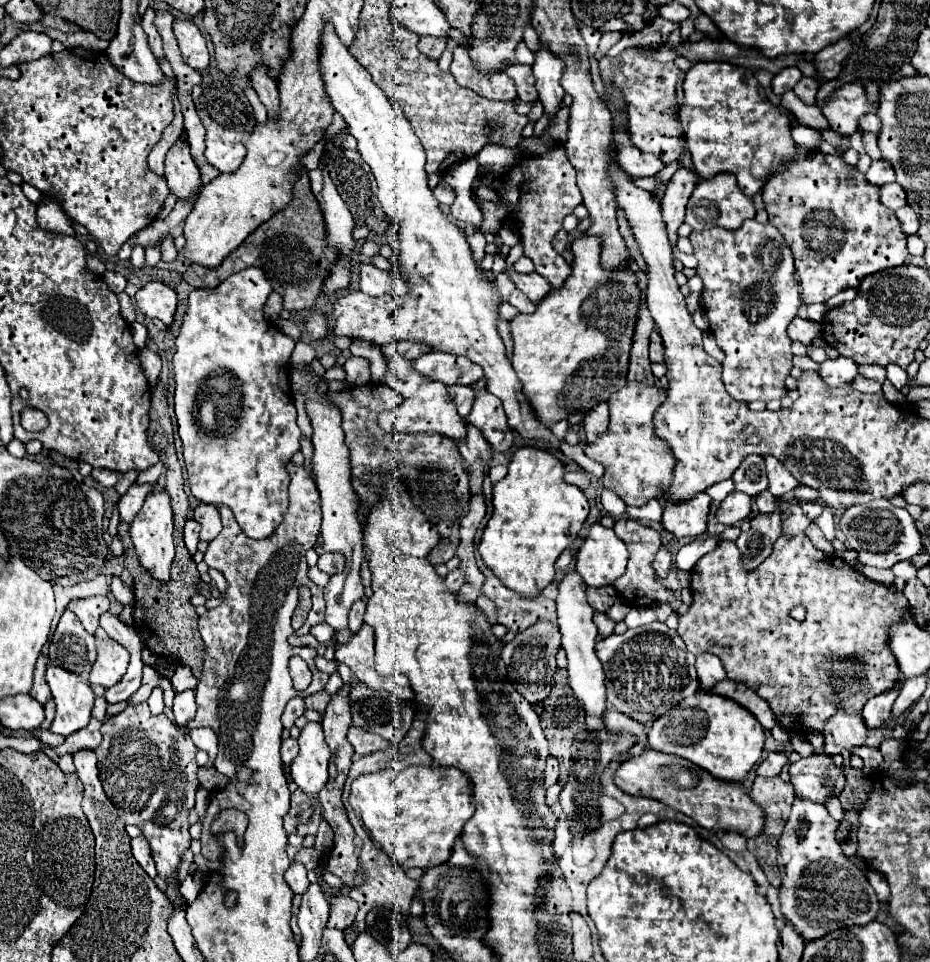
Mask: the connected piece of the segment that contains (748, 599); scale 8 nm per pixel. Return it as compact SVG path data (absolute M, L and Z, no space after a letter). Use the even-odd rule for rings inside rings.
M800 504L782 508L782 534L776 540L772 554L754 572L742 568L736 544L722 540L690 570L694 602L686 614L678 614L676 628L678 636L686 642L688 652L694 656L706 652L718 656L728 678L756 690L758 696L768 700L776 722L784 730L796 734L822 732L826 720L834 716L834 708L844 708L848 714L860 714L872 696L890 692L896 684L904 682L896 656L892 656L892 650L888 648L888 628L906 618L906 596L894 586L866 578L838 556L816 550L804 536L804 528L808 526L810 518L802 512ZM798 604L806 608L804 622L790 618L790 608Z

